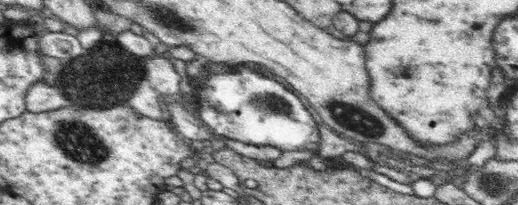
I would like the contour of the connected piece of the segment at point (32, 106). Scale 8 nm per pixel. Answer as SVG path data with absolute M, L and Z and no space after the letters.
M38 82L31 87L25 97L26 111L39 113L53 111L61 107L75 106L57 87Z

